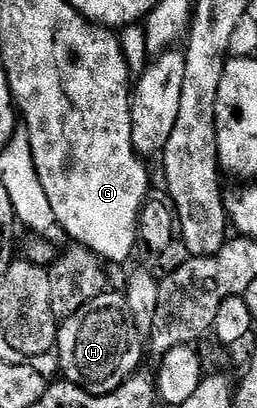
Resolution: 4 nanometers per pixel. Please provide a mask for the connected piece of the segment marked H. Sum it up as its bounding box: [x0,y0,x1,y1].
[56,292,144,390]

